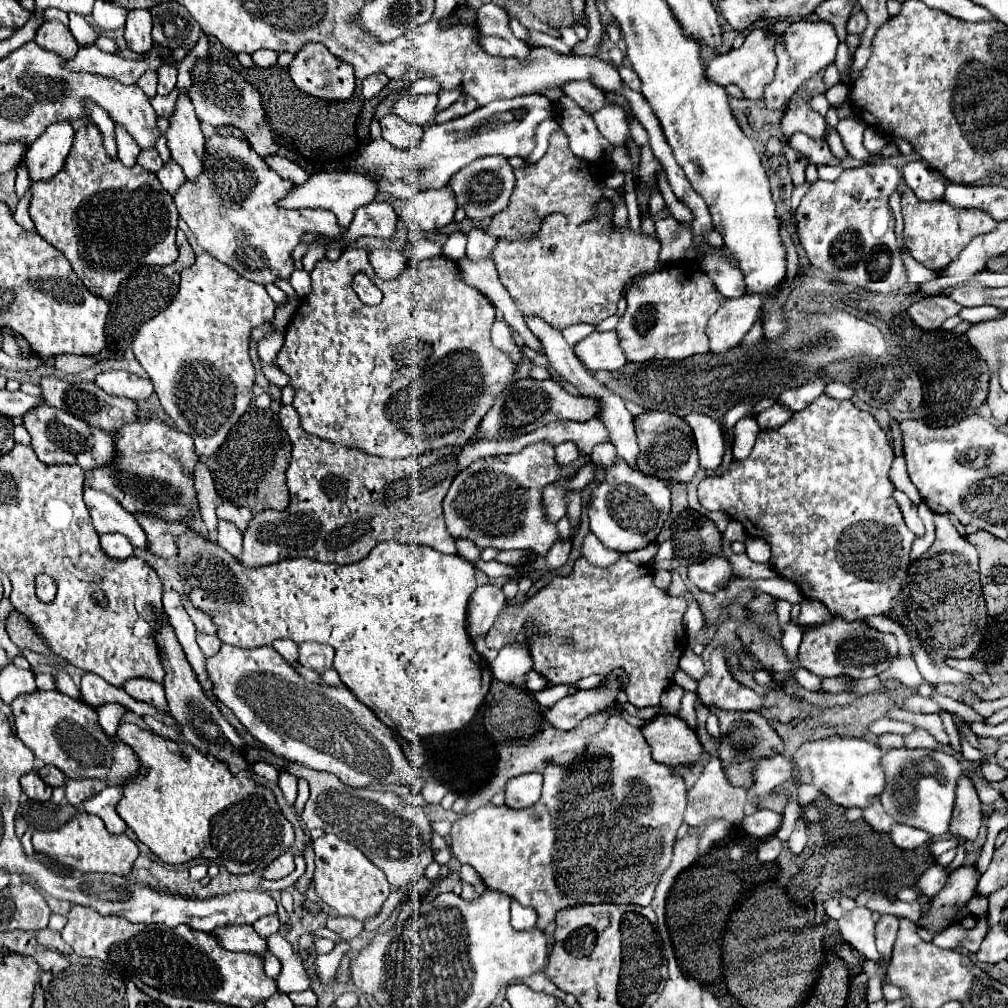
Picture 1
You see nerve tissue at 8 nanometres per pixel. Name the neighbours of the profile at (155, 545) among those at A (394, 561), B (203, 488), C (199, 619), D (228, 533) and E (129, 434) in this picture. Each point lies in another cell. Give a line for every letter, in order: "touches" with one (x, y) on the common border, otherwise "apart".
A: touches (179, 534)
B: apart
C: apart
D: apart
E: touches (158, 518)

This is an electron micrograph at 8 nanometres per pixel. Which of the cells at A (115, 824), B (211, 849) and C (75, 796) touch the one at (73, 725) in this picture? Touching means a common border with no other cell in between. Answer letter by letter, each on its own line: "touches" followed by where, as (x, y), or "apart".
A: touches (115, 786)
B: touches (134, 754)
C: touches (90, 778)

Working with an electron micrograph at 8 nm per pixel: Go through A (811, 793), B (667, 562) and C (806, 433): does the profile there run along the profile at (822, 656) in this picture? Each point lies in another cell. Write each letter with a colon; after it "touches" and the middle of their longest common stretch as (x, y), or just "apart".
A: apart
B: apart
C: touches (845, 618)

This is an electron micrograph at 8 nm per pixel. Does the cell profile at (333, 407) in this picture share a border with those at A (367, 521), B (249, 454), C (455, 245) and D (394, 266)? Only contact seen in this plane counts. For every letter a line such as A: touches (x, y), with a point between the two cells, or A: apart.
A: touches (366, 451)
B: apart
C: touches (448, 257)
D: touches (394, 277)

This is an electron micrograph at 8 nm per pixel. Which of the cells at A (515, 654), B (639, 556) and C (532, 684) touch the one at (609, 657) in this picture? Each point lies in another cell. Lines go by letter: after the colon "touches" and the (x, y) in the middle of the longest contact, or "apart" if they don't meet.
A: touches (526, 644)
B: touches (633, 562)
C: touches (542, 674)

